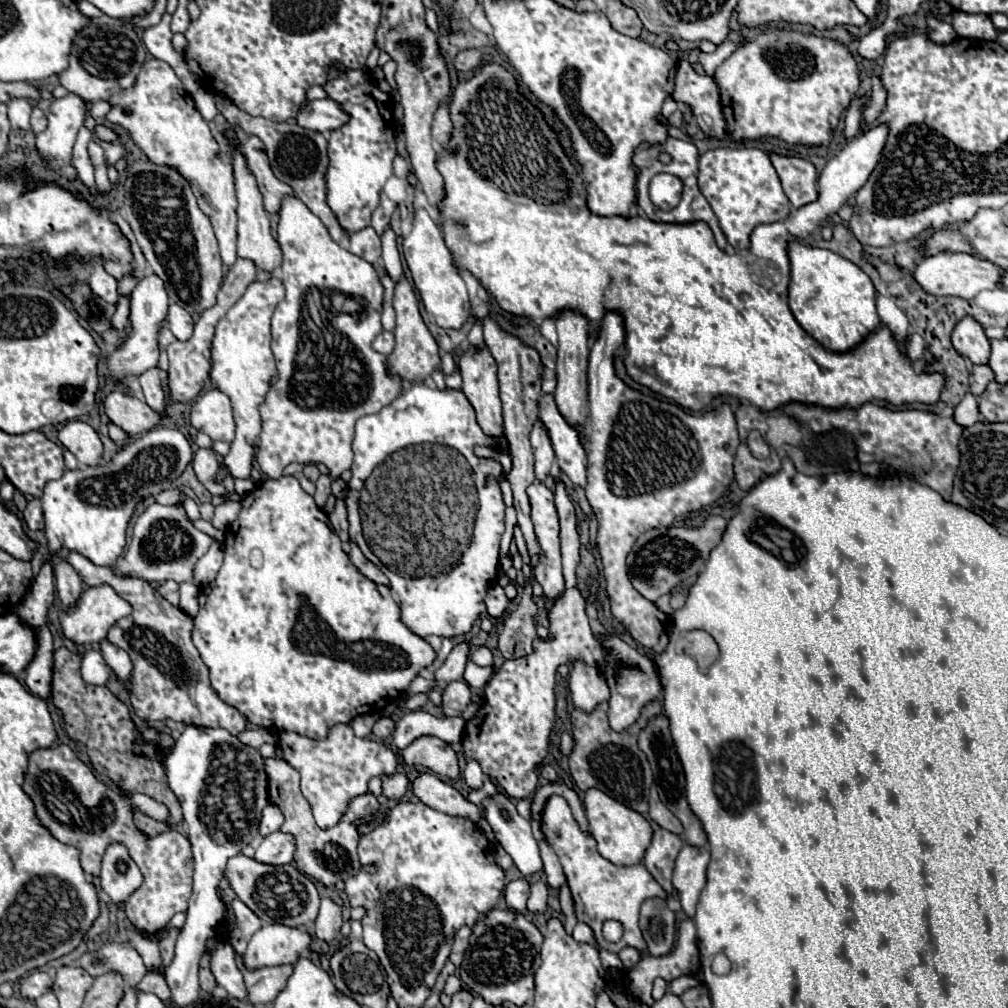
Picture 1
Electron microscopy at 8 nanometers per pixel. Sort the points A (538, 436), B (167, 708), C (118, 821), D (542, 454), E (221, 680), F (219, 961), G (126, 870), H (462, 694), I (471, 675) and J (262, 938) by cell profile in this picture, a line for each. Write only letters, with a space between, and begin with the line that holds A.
A D
B
C
E
F
G
H
I
J

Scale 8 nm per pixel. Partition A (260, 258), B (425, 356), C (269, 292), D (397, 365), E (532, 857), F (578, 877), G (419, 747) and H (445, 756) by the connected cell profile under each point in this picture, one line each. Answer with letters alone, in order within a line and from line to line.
A
B D
C
E
F
G H

